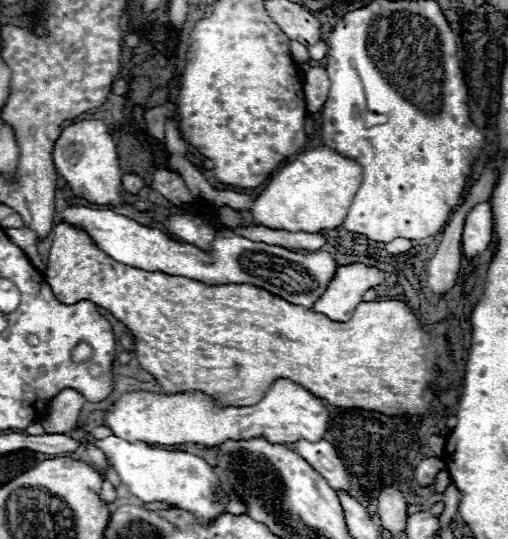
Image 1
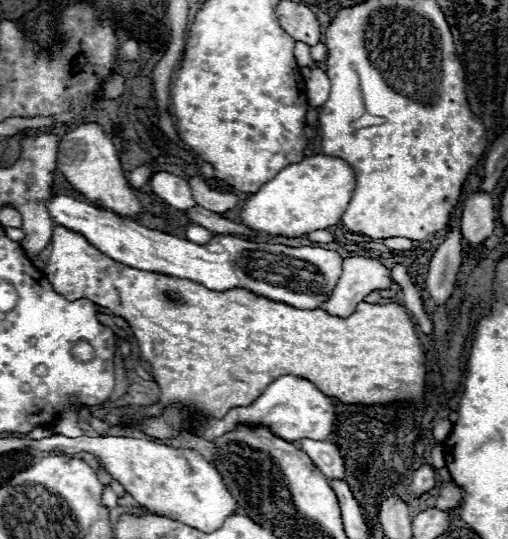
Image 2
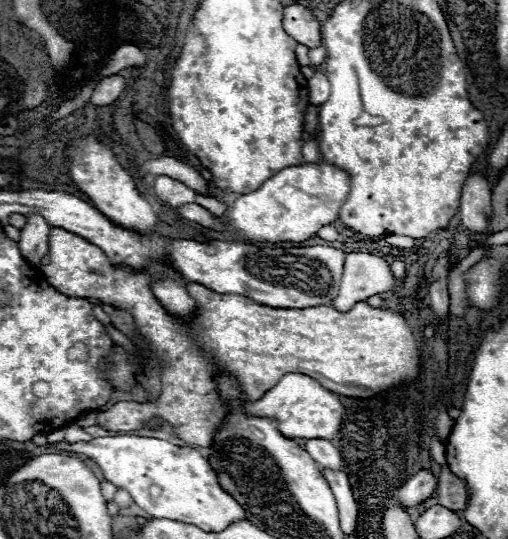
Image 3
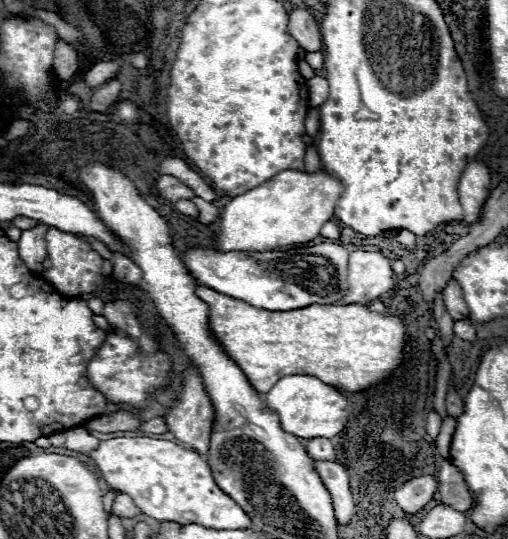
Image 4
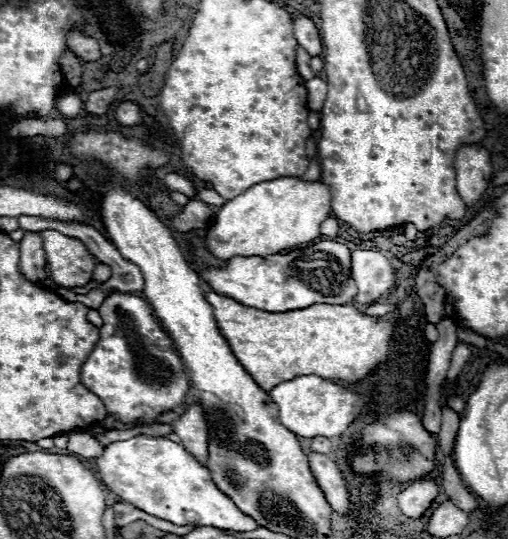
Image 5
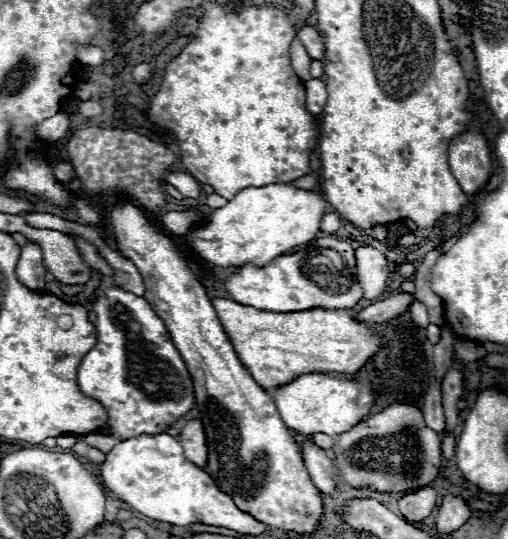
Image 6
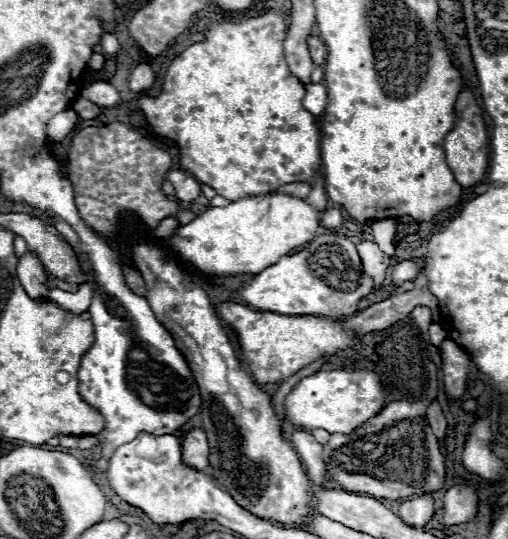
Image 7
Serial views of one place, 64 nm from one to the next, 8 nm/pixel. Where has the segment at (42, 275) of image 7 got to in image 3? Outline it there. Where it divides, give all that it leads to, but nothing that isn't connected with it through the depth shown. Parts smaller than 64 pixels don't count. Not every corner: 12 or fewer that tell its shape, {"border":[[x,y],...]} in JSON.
{"border":[[40,214],[26,216],[18,240],[22,256],[38,266],[48,252],[52,226]]}

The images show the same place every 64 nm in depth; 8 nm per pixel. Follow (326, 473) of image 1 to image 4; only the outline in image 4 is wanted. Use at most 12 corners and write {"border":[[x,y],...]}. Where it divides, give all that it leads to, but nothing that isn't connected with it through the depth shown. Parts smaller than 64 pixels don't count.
{"border":[[328,438],[308,440],[306,450],[314,460],[338,462]]}

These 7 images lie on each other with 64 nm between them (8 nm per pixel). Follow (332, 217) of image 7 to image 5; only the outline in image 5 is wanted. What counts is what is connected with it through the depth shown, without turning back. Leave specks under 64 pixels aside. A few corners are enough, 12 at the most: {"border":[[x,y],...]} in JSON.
{"border":[[326,218],[320,226],[324,236],[336,238],[340,224],[336,218]]}

